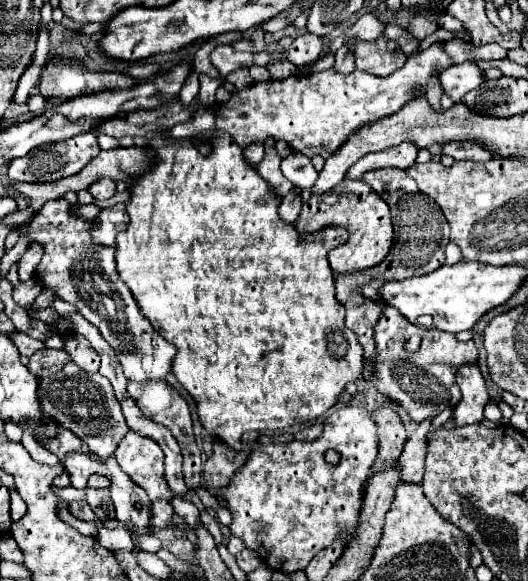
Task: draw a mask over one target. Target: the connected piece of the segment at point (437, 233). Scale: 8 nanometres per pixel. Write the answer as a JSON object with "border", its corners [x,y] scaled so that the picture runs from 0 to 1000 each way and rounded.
{"border":[[[722,289],[722,293],[688,299],[688,310],[737,351],[744,392],[748,392],[748,417],[741,434],[718,458],[703,465],[688,465],[680,472],[653,472],[638,478],[634,489],[638,489],[646,523],[672,520],[676,492],[703,485],[706,478],[710,482],[767,482],[767,478],[801,475],[835,461],[843,454],[843,423],[850,420],[850,389],[839,365],[809,334],[794,330],[786,310],[778,310],[767,293]]]}

